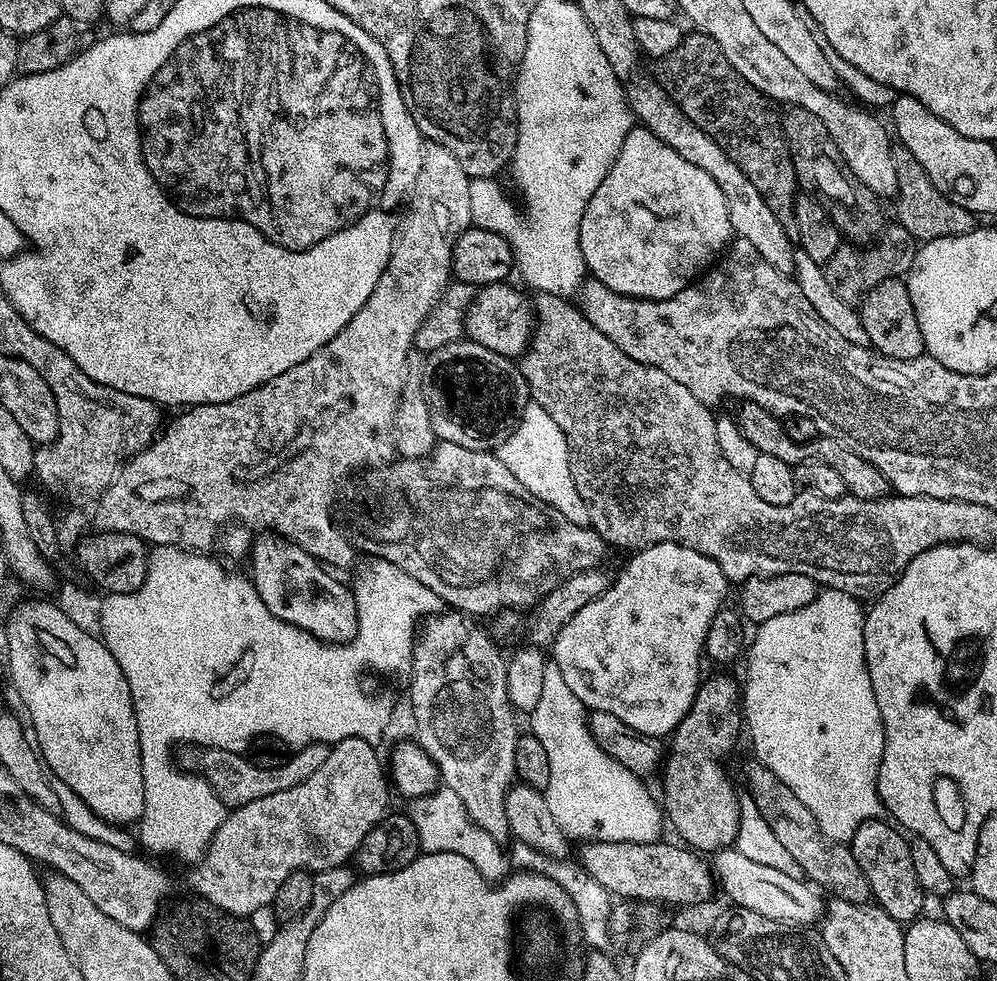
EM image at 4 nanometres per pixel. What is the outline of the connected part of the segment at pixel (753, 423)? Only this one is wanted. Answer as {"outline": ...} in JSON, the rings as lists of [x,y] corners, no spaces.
{"outline":[[[751,402],[741,403],[739,408],[738,423],[742,434],[750,438],[750,442],[760,451],[760,454],[774,454],[774,458],[782,458],[782,462],[793,466],[809,457],[818,462],[826,462],[826,466],[831,466],[841,476],[845,493],[849,496],[857,496],[859,500],[881,500],[884,496],[889,495],[890,485],[882,474],[882,470],[878,470],[869,460],[854,454],[846,446],[842,446],[838,438],[817,435],[816,439],[809,442],[808,445],[796,444],[794,438],[785,436],[784,421],[781,417]]]}

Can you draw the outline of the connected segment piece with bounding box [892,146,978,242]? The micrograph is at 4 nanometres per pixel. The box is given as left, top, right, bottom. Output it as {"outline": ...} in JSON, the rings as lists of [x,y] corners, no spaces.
{"outline":[[[903,146],[893,147],[892,157],[894,174],[897,175],[898,180],[894,197],[894,203],[896,203],[894,220],[912,235],[913,240],[923,242],[947,236],[961,236],[977,227],[977,213],[958,206],[950,198],[942,195],[934,186],[934,182],[930,182],[926,170],[922,170],[918,158],[910,154],[910,150],[906,150]]]}

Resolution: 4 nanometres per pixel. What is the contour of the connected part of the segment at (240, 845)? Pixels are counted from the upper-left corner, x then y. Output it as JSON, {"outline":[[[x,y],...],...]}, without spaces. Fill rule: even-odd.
{"outline":[[[362,738],[337,740],[331,745],[326,762],[306,782],[231,809],[204,851],[204,859],[195,865],[195,895],[232,916],[248,918],[263,904],[271,905],[278,886],[290,874],[315,874],[347,865],[355,857],[362,838],[389,811],[390,780],[385,765],[380,765],[379,754],[372,748],[373,741]]]}

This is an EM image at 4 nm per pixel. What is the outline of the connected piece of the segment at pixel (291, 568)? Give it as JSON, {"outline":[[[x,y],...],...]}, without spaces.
{"outline":[[[260,534],[253,539],[250,561],[252,585],[258,590],[266,610],[290,626],[298,626],[326,644],[346,644],[356,636],[356,600],[347,584],[330,577],[308,559],[291,540],[275,534]]]}

